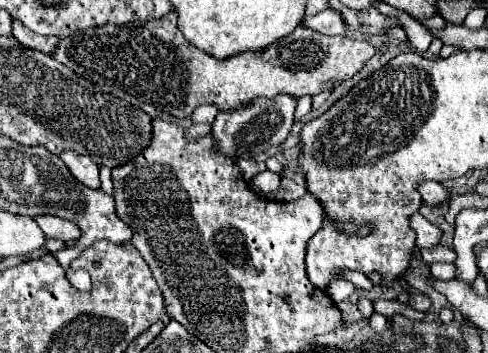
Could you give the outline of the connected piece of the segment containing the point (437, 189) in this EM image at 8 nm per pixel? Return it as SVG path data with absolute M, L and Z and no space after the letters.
M423 182L419 184L419 194L427 202L429 208L439 208L445 200L451 200L451 194L439 182Z

